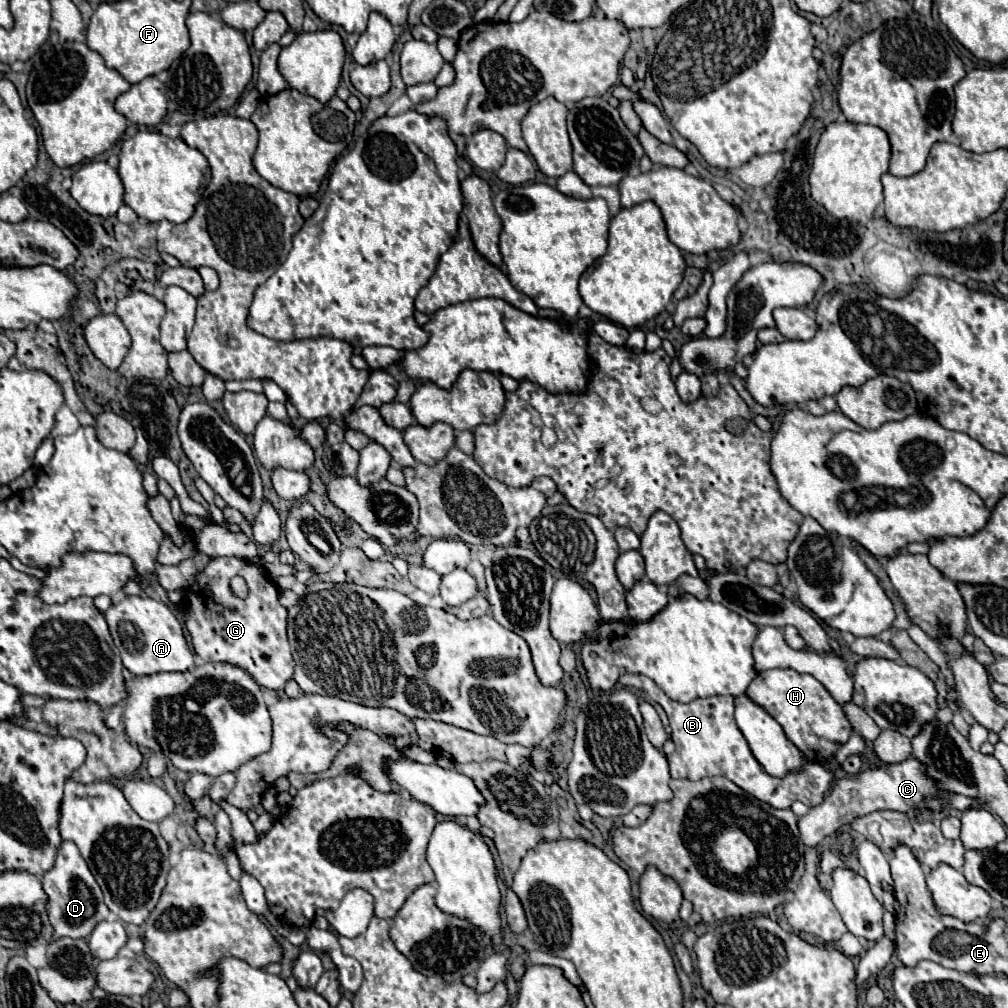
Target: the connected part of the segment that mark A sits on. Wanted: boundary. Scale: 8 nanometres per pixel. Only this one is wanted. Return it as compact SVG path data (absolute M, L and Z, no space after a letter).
M126 596L118 604L112 604L104 616L114 644L120 650L122 662L134 676L156 672L186 672L194 666L194 656L184 640L182 624L166 604L148 596Z

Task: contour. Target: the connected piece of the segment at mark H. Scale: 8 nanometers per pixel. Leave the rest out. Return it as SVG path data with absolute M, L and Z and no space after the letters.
M794 670L760 672L748 686L746 696L762 706L784 728L786 738L798 746L808 762L824 762L850 738L852 726L846 720L840 704L810 674L800 674Z

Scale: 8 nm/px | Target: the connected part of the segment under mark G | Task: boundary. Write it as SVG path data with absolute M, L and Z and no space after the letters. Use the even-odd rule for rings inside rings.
M210 558L210 562L196 572L194 582L186 590L182 610L184 610L184 624L192 636L192 648L196 656L200 656L204 662L230 662L230 664L242 666L254 676L254 680L260 686L270 690L284 690L286 682L292 678L292 672L294 672L294 660L286 638L288 610L280 604L280 592L274 580L266 578L266 572L258 564L242 558ZM236 574L246 578L246 584L248 584L246 600L240 600L230 592L228 582Z

